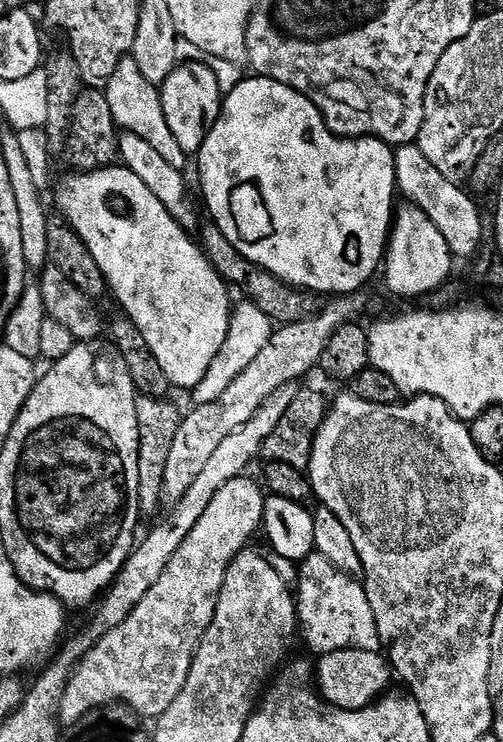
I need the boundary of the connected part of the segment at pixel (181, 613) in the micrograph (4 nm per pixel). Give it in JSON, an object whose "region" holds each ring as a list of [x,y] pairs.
{"region":[[[239,478],[227,482],[215,494],[210,506],[198,519],[197,525],[186,536],[182,546],[170,559],[170,564],[162,572],[158,582],[151,586],[142,602],[117,629],[106,634],[76,667],[72,681],[64,690],[60,700],[58,720],[61,725],[76,724],[87,712],[95,708],[112,706],[115,700],[121,700],[121,705],[130,707],[137,717],[151,716],[157,718],[168,710],[170,704],[178,697],[186,685],[190,674],[191,663],[194,662],[200,639],[206,634],[210,622],[214,618],[214,610],[218,606],[218,594],[222,590],[222,582],[226,578],[226,570],[230,562],[249,545],[252,535],[261,531],[264,522],[265,493],[261,485],[247,478]]]}

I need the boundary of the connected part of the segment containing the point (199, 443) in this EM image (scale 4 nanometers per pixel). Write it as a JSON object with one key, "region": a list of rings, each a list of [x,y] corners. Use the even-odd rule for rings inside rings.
{"region":[[[363,293],[342,294],[335,297],[329,305],[328,303],[321,309],[320,313],[306,322],[285,324],[277,327],[269,338],[269,342],[264,346],[259,354],[255,357],[249,366],[241,372],[229,385],[228,389],[222,393],[222,396],[214,402],[199,404],[192,408],[192,412],[188,413],[181,419],[177,434],[174,436],[174,443],[170,446],[169,457],[166,460],[166,473],[163,479],[163,490],[161,495],[163,499],[170,504],[178,503],[186,494],[188,488],[199,476],[211,455],[221,443],[241,429],[246,423],[250,422],[256,416],[261,406],[268,401],[273,394],[283,391],[288,384],[304,377],[306,374],[317,369],[320,363],[322,352],[326,348],[326,343],[330,342],[333,332],[340,329],[342,325],[355,321],[357,316],[366,306],[366,300]]]}

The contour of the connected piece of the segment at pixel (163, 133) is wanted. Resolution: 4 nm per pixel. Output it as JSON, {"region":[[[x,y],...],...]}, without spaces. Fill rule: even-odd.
{"region":[[[131,58],[118,62],[114,74],[103,89],[102,99],[107,104],[117,129],[123,130],[129,136],[142,138],[142,142],[148,142],[154,150],[158,150],[158,154],[162,154],[162,158],[166,158],[170,166],[184,170],[190,160],[189,153],[184,152],[182,146],[178,146],[178,142],[174,142],[174,134],[170,134],[170,126],[166,126],[166,116],[162,114],[157,85],[150,84],[146,82],[146,78],[142,78],[138,62]]]}

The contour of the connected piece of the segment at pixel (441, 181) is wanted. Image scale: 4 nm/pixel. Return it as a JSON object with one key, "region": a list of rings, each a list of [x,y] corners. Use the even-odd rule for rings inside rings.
{"region":[[[417,143],[399,145],[395,149],[396,184],[399,193],[411,204],[421,208],[438,226],[438,234],[446,238],[446,246],[450,246],[453,257],[475,257],[480,248],[480,238],[484,232],[484,220],[476,209],[476,204],[463,192],[461,185],[454,180],[447,180],[422,154]]]}

